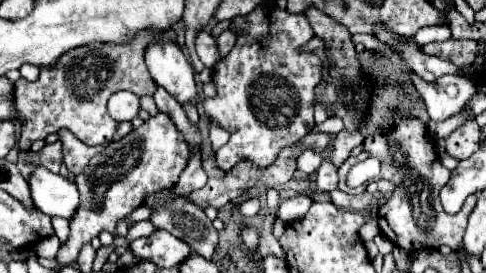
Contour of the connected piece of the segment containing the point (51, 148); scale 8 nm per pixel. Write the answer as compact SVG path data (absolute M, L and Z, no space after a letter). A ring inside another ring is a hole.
M61 142L55 144L45 144L39 152L25 152L25 160L33 166L45 166L49 172L59 172L61 164L63 164L63 152L61 152Z

